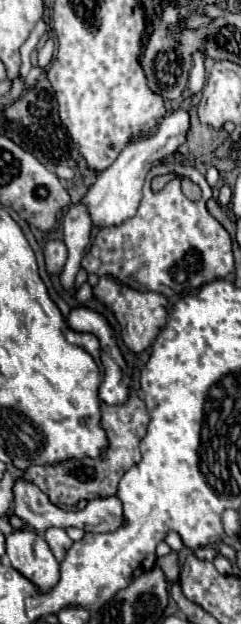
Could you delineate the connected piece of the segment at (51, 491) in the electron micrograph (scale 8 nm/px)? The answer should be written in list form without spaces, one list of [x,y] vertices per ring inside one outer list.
[[[131,393],[131,397],[121,405],[107,405],[101,403],[101,427],[107,433],[109,445],[107,449],[97,457],[83,457],[83,459],[67,459],[59,463],[45,463],[45,465],[31,465],[23,471],[21,479],[27,483],[37,485],[53,505],[57,507],[75,507],[77,501],[85,499],[97,499],[97,497],[111,497],[117,493],[119,479],[141,461],[139,443],[145,437],[149,425],[149,413],[145,407],[145,401]]]

